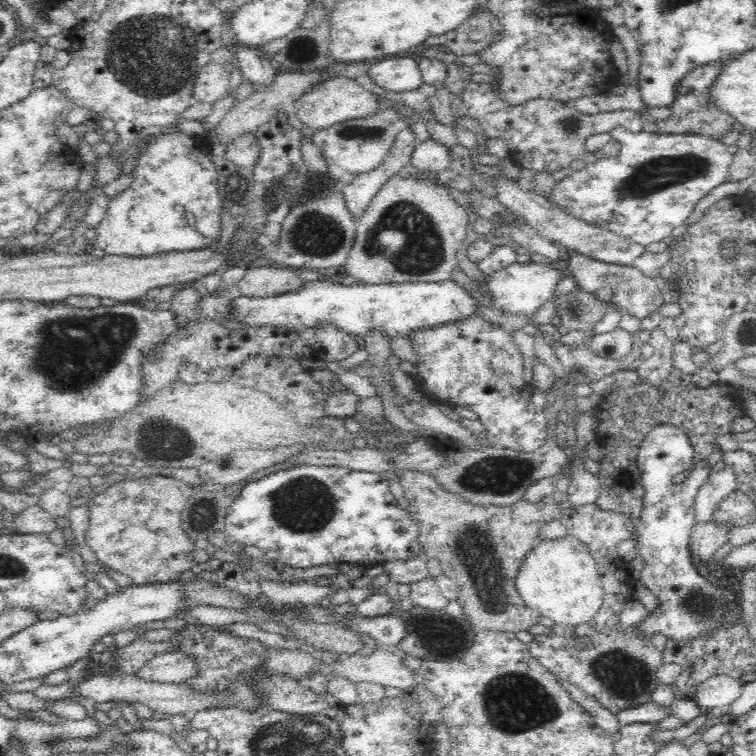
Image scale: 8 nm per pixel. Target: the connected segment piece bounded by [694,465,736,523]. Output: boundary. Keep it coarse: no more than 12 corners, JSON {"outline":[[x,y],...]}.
{"outline":[[726,465],[700,486],[697,523],[713,520],[715,506],[734,492],[736,473]]}

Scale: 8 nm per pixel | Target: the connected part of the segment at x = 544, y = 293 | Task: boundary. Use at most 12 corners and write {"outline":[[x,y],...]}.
{"outline":[[514,263],[486,285],[493,309],[533,318],[565,273]]}

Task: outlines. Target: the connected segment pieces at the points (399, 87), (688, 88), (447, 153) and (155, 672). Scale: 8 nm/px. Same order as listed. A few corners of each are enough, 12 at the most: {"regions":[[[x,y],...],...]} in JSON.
{"regions":[[[418,59],[371,61],[366,74],[389,92],[423,84]],[[722,61],[690,70],[655,120],[660,134],[718,141],[738,129],[734,117],[710,101]],[[428,139],[415,146],[410,163],[435,176],[450,169],[451,150]],[[181,650],[148,660],[135,675],[180,684],[197,675],[195,660]]]}

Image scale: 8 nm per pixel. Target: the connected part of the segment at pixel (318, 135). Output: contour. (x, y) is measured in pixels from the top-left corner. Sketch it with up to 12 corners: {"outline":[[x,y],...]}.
{"outline":[[395,108],[350,118],[311,138],[357,175],[380,166],[409,124]]}

